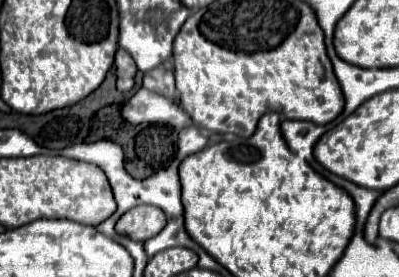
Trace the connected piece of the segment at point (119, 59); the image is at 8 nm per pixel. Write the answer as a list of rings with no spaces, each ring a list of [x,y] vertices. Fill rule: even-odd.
[[[124,49],[116,51],[114,57],[114,65],[116,65],[116,75],[118,75],[118,89],[122,85],[132,85],[134,83],[134,75],[136,75],[136,63],[130,59],[130,55]]]

